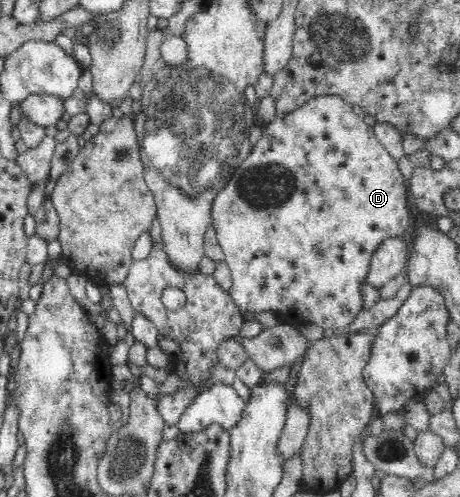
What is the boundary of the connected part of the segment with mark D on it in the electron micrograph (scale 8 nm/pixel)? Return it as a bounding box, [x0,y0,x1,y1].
[211,94,414,329]

